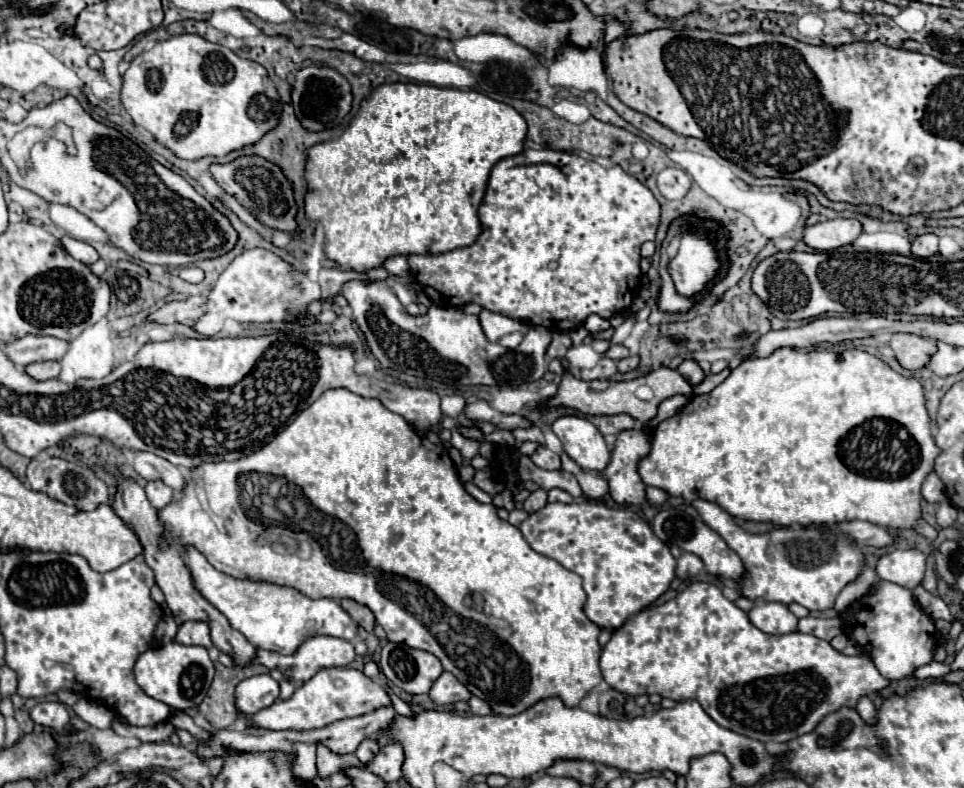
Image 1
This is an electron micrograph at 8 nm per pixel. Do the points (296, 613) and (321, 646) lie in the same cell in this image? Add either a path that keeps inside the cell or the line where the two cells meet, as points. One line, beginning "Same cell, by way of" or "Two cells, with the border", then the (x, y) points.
Two cells, with the border (257, 649), (273, 651), (282, 655), (291, 655), (296, 652), (296, 649), (306, 639), (317, 636), (339, 637), (340, 639), (354, 642)

